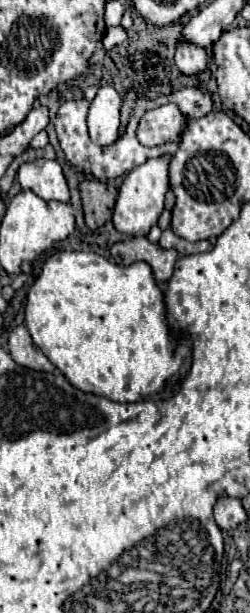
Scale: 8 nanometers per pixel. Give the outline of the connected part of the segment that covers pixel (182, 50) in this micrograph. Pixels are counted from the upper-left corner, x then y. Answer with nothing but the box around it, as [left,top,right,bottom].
[175,44,207,76]

